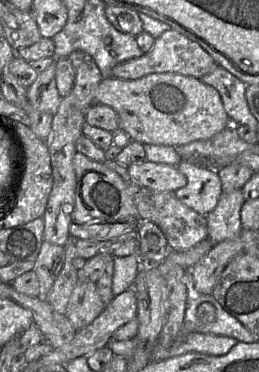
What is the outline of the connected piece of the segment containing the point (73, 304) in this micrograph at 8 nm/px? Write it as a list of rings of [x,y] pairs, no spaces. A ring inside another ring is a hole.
[[[78,281],[70,295],[65,316],[74,329],[79,330],[94,321],[105,307],[95,283]]]

